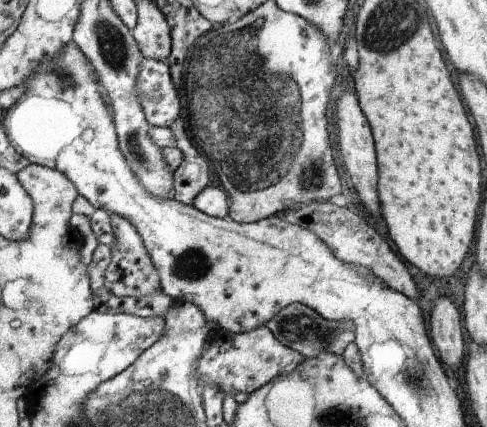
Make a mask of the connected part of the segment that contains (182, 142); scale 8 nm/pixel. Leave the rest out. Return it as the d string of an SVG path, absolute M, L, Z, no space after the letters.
M182 118L174 122L170 129L176 138L176 146L185 155L185 160L174 172L172 198L193 207L194 198L209 184L209 166L201 153L193 147Z

